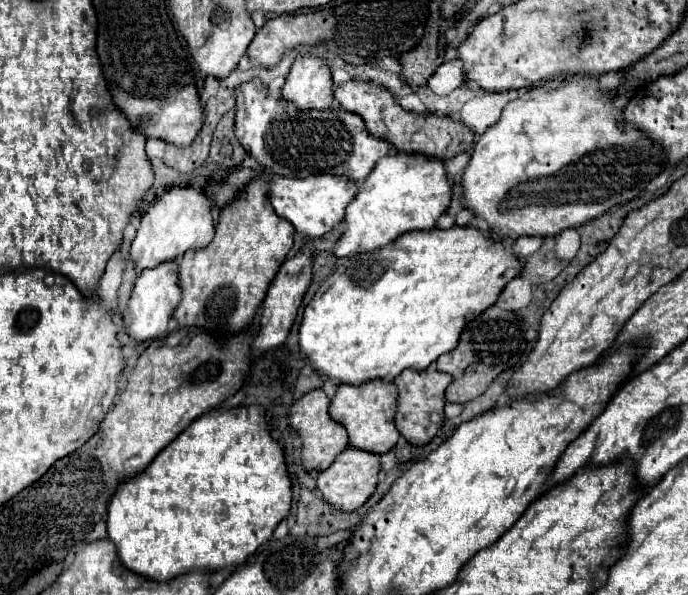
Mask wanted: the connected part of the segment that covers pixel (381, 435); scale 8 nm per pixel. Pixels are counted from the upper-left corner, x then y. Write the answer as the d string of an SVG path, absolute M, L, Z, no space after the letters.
M367 382L367 386L339 386L335 398L331 400L329 414L331 418L341 424L349 434L349 444L353 448L373 452L373 454L385 454L393 450L393 446L399 440L399 432L395 428L393 416L395 416L395 402L397 402L397 388L393 382Z

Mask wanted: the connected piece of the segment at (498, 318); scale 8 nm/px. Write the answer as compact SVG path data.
M489 306L485 312L481 312L475 320L471 320L465 326L457 348L439 356L435 362L437 370L453 376L453 382L445 390L445 400L465 404L477 398L479 394L485 392L491 380L497 378L503 370L515 368L523 360L525 350L527 350L527 340L521 320L513 312Z

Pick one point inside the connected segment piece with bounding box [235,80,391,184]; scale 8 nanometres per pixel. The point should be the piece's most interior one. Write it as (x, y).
(288, 142)

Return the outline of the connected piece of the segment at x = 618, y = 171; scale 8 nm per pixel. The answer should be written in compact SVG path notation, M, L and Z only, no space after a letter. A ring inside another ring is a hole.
M569 76L569 80L553 80L529 90L509 102L499 122L475 140L461 180L463 206L483 218L499 240L517 240L521 236L555 236L565 228L581 226L605 214L615 204L629 202L663 170L663 154L639 130L627 124L621 126L621 120L623 112L599 90L599 82L593 76Z

